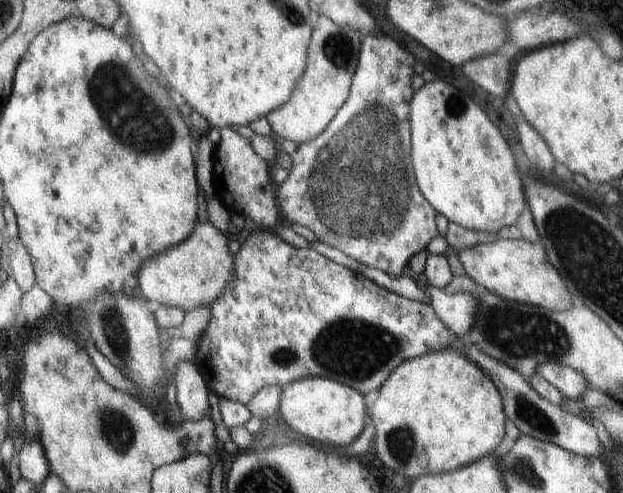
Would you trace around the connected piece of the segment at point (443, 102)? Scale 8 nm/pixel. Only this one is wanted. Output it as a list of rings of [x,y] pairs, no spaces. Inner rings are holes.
[[[443,80],[426,82],[413,93],[409,120],[411,156],[417,186],[437,213],[443,214],[448,222],[488,234],[494,234],[505,226],[516,226],[526,207],[516,157],[497,126],[493,126],[485,112],[467,94],[459,92]]]

